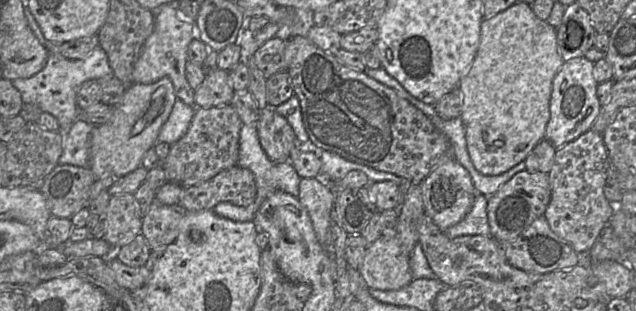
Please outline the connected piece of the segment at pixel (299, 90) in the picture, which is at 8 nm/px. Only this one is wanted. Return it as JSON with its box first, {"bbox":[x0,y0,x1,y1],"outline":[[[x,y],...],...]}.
{"bbox":[285,36,455,184],"outline":[[[307,36],[286,40],[285,61],[294,95],[300,101],[304,128],[320,149],[421,184],[436,166],[455,159],[448,138],[421,110],[364,71],[341,64]]]}

